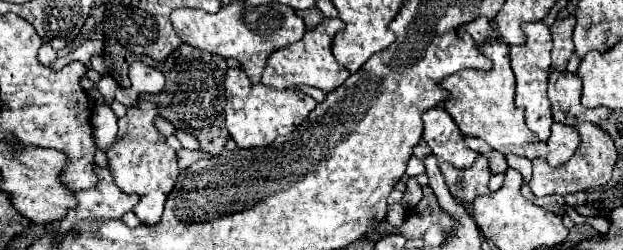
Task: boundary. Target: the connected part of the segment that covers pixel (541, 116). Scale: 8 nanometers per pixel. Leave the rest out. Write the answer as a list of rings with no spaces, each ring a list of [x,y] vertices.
[[[531,22],[523,24],[521,30],[525,32],[527,42],[521,46],[511,46],[511,68],[517,78],[517,92],[515,92],[515,106],[525,108],[526,124],[539,136],[539,140],[547,140],[551,134],[551,106],[547,98],[547,78],[551,68],[551,34],[549,28],[543,22]]]

